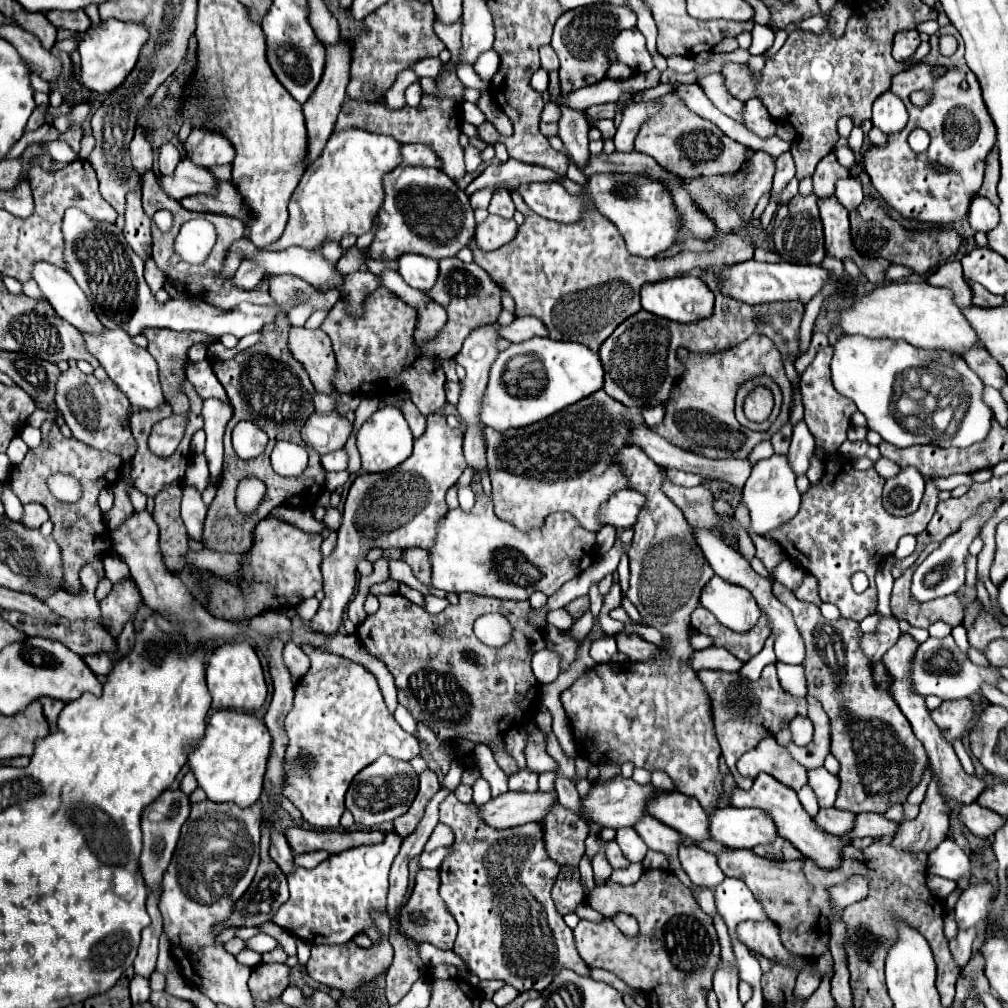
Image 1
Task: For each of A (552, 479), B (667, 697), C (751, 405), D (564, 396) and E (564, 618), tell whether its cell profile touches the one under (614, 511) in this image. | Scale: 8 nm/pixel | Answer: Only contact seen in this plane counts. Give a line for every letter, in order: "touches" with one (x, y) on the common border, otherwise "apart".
A: touches (607, 500)
B: touches (643, 506)
C: apart
D: apart
E: apart

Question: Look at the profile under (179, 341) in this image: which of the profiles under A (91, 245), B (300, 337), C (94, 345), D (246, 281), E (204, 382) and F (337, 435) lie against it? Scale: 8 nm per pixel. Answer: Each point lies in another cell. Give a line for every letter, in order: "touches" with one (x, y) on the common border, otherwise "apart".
A: touches (182, 330)
B: apart
C: touches (158, 373)
D: apart
E: touches (185, 370)
F: apart

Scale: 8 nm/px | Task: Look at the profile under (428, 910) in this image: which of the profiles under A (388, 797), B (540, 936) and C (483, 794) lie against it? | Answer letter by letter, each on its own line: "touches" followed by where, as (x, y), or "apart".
A: apart
B: touches (447, 908)
C: apart

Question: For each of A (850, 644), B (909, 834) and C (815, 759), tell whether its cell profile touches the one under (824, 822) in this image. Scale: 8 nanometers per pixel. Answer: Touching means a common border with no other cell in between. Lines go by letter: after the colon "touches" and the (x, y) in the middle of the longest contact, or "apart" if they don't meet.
A: touches (844, 810)
B: apart
C: apart

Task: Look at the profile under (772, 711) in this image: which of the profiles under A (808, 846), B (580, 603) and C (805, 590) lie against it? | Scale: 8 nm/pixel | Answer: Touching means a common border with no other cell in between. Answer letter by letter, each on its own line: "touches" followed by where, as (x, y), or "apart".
A: touches (746, 790)
B: apart
C: apart

